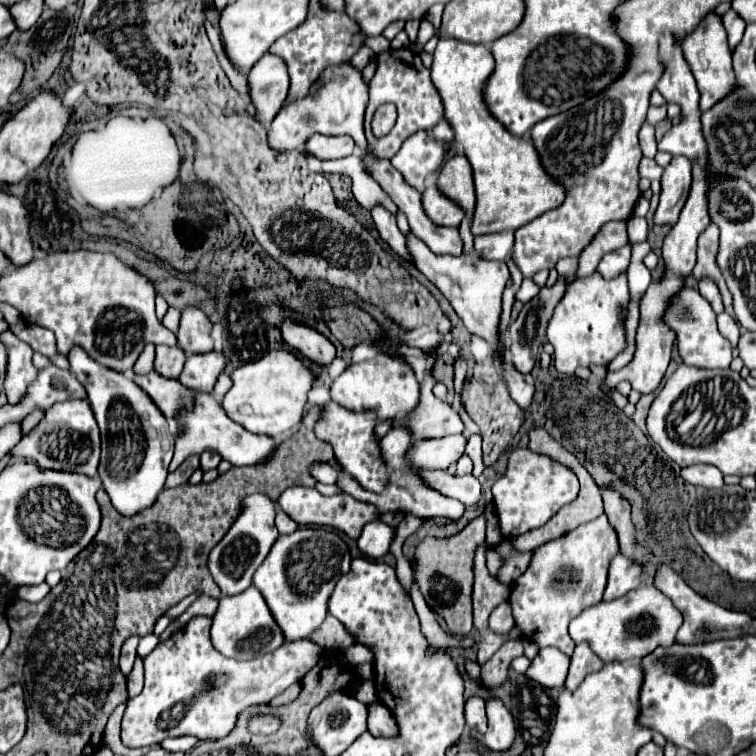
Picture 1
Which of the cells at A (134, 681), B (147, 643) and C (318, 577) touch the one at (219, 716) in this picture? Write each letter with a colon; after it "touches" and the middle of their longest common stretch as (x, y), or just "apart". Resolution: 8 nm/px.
A: touches (143, 680)
B: touches (151, 651)
C: touches (297, 640)

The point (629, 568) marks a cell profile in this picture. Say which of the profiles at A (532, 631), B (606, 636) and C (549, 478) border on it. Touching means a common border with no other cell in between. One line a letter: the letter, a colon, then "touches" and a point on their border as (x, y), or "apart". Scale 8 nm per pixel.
A: touches (607, 575)
B: touches (622, 595)
C: apart

